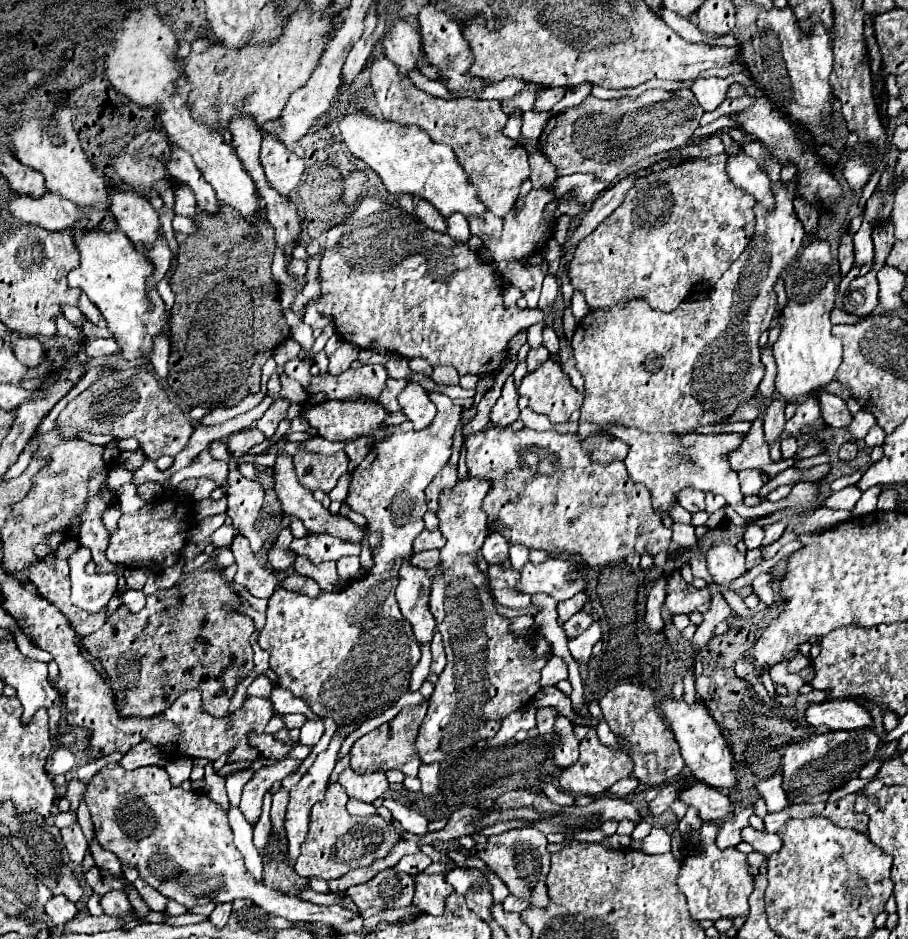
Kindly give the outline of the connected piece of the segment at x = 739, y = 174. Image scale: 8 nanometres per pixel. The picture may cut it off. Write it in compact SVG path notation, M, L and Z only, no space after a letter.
M742 146L738 148L738 154L728 154L726 172L738 188L750 192L766 208L772 208L774 196L772 196L770 180L764 174L764 170L760 168L758 160L748 156Z

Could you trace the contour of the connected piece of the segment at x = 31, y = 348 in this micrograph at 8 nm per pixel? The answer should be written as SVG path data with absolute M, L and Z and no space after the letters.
M16 336L12 342L14 356L28 368L40 366L44 358L44 346L40 344L38 338L28 338L28 336Z

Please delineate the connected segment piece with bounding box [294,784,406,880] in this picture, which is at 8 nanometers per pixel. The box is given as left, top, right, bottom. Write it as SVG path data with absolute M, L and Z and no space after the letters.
M330 784L324 802L318 802L310 814L310 830L302 842L300 856L294 864L298 876L304 878L340 878L354 868L370 866L376 858L386 858L394 844L406 834L398 820L386 822L382 816L350 816L346 810L348 794L340 784Z

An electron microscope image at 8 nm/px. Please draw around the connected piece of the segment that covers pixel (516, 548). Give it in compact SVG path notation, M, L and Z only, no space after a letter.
M510 544L510 562L514 570L522 570L522 566L528 562L528 548L520 546L520 544Z

